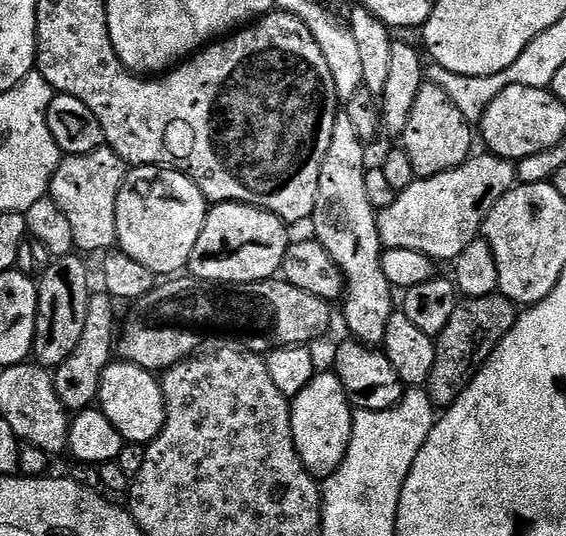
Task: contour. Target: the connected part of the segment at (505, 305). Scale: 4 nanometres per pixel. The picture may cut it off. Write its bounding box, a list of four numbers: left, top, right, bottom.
[425,292,516,408]

